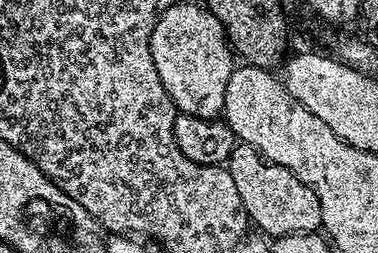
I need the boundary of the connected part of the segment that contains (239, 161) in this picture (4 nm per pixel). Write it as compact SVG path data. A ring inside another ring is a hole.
M240 143L233 147L232 155L227 161L227 169L230 177L234 177L234 186L238 188L238 197L242 197L242 205L246 209L249 220L256 223L261 232L268 237L279 237L282 235L293 235L294 233L316 233L321 230L322 205L318 205L318 197L314 189L310 189L301 181L290 169L286 169L277 163L271 163L270 160L258 154L253 147Z

